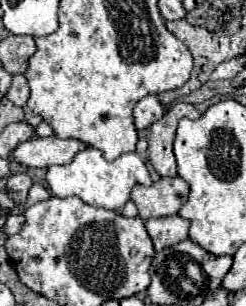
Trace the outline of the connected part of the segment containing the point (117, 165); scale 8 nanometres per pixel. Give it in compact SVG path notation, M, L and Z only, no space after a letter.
M85 148L81 154L77 154L77 158L73 158L69 166L51 166L45 178L53 196L59 198L79 196L85 204L101 206L107 210L121 210L127 204L131 188L135 184L143 184L143 186L151 184L149 170L137 152L127 152L121 154L117 160L107 162L101 150L95 148Z

